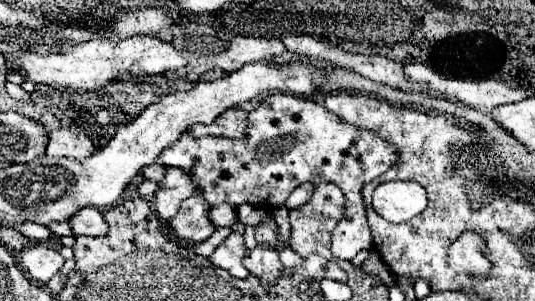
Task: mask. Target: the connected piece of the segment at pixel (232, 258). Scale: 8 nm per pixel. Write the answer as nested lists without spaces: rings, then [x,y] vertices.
[[[232,232],[210,256],[210,262],[214,266],[220,266],[230,272],[234,278],[246,278],[246,268],[242,264],[242,258],[246,256],[244,236],[238,232]]]

